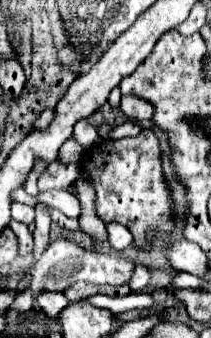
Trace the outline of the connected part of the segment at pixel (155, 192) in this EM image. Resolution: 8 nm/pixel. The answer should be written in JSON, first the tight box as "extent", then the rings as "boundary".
{"extent":[81,128,175,250],"boundary":[[[151,128],[141,130],[135,138],[99,140],[81,158],[87,182],[95,188],[97,218],[105,224],[117,222],[131,230],[135,248],[149,250],[147,242],[157,232],[173,232],[175,228],[175,204],[171,200],[171,188],[161,166],[159,138]]]}

